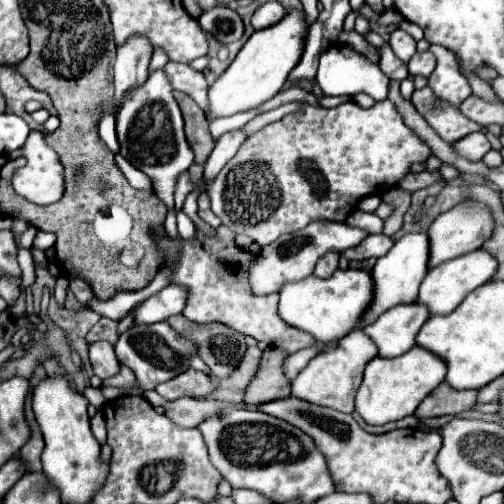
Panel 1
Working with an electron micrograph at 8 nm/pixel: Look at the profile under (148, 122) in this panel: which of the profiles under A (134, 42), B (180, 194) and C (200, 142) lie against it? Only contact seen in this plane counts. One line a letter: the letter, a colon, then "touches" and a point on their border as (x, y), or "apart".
A: touches (131, 89)
B: touches (175, 185)
C: touches (183, 126)

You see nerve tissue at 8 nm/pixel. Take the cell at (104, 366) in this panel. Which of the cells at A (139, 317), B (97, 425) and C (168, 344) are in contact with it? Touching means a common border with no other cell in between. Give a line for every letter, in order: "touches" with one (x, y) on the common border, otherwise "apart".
A: apart
B: apart
C: touches (115, 355)

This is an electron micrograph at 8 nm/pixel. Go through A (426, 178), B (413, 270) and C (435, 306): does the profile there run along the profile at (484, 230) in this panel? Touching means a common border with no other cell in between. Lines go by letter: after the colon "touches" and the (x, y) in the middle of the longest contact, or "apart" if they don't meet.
A: apart
B: touches (429, 249)
C: touches (456, 256)

